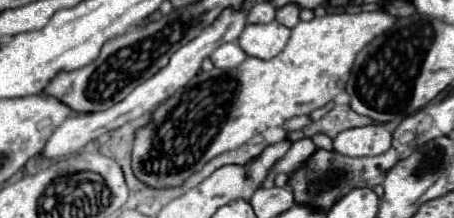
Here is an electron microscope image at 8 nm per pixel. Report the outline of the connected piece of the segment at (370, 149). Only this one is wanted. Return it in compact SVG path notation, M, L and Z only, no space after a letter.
M368 125L342 131L334 139L334 149L348 157L372 157L388 151L392 133L382 125Z

